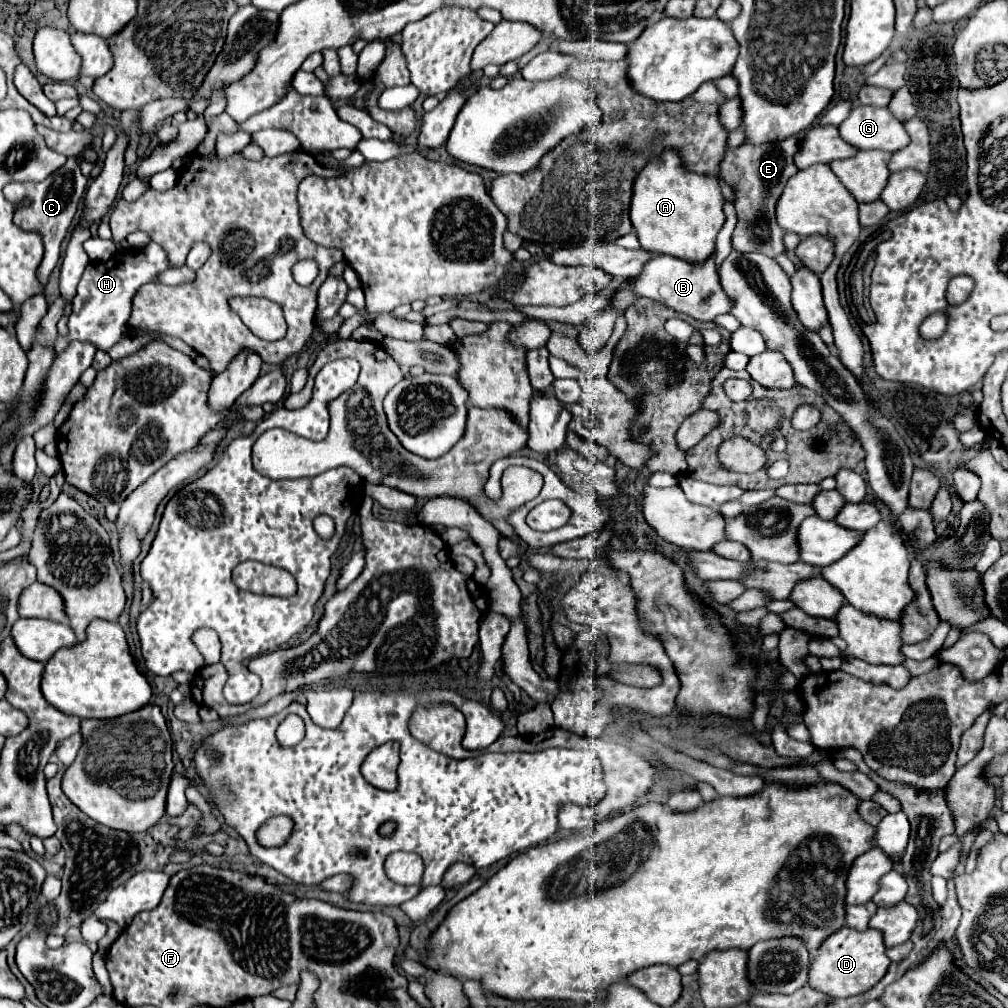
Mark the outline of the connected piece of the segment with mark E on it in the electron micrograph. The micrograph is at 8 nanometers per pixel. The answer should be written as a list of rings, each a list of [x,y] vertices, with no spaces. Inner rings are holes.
[[[789,137],[779,143],[763,143],[751,145],[743,143],[735,149],[727,149],[725,159],[721,163],[719,181],[725,181],[735,191],[735,209],[737,209],[737,227],[733,231],[733,249],[741,253],[763,253],[769,257],[777,257],[785,251],[783,237],[785,231],[775,221],[775,203],[785,187],[785,183],[799,171],[793,163],[793,155],[799,149],[799,137]]]

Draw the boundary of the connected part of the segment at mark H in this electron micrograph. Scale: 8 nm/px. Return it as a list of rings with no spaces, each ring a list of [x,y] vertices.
[[[149,243],[143,251],[119,251],[105,263],[89,263],[77,285],[77,295],[73,299],[73,311],[67,323],[67,341],[91,341],[97,345],[97,349],[109,351],[113,343],[117,343],[123,337],[129,337],[127,319],[131,315],[131,299],[135,291],[141,285],[155,281],[157,273],[165,269],[169,269],[169,261],[163,247],[157,243]]]

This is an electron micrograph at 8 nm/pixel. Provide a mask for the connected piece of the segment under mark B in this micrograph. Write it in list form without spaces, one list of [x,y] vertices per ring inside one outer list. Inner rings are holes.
[[[715,253],[711,255],[711,259],[707,259],[707,263],[695,263],[695,265],[669,255],[653,257],[649,263],[645,263],[641,275],[635,277],[635,293],[641,297],[661,301],[663,305],[679,313],[691,315],[697,321],[713,321],[717,315],[731,311],[731,299],[727,299],[719,283]]]

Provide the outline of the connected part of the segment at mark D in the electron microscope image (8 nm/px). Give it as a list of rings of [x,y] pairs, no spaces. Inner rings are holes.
[[[843,927],[833,933],[831,939],[825,939],[819,947],[811,969],[809,969],[809,985],[833,999],[837,997],[853,997],[875,987],[887,973],[889,957],[885,955],[883,933],[875,929],[855,931],[851,927]]]

